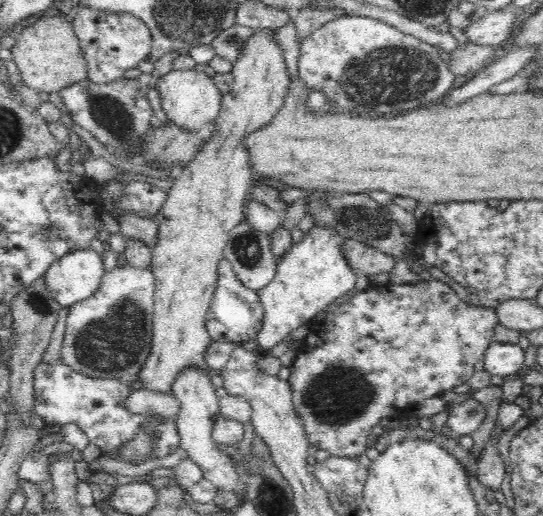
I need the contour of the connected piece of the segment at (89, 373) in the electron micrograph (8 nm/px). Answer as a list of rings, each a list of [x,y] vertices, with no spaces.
[[[125,265],[106,273],[100,288],[92,297],[72,305],[65,321],[62,339],[61,362],[78,375],[92,380],[114,380],[127,385],[136,380],[141,367],[148,359],[152,347],[153,307],[155,284],[151,270],[140,271]]]

